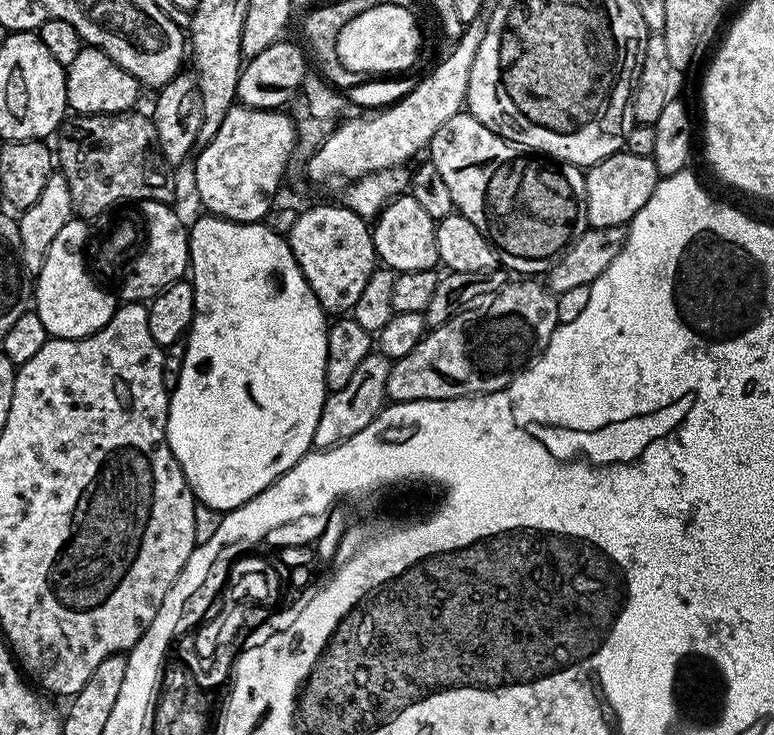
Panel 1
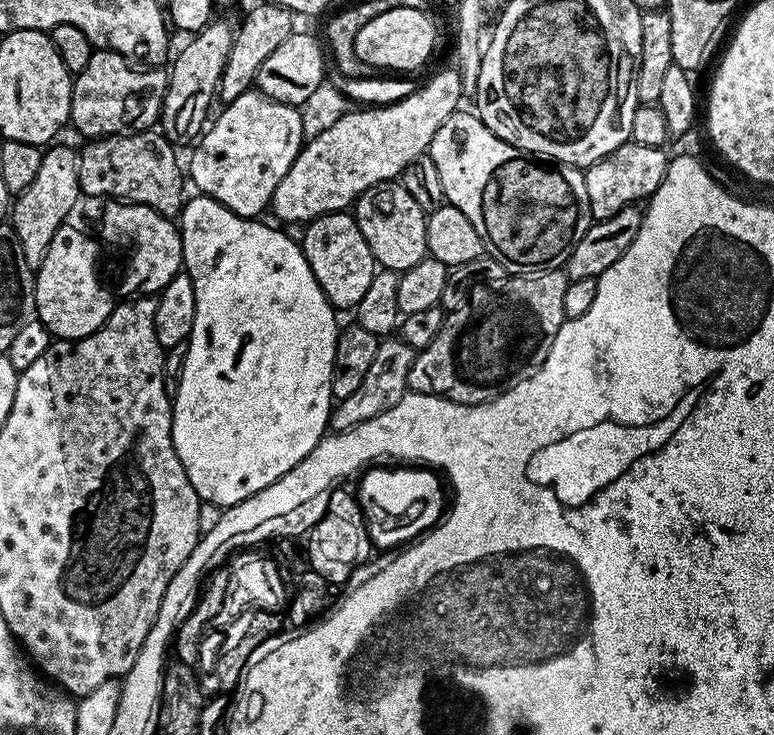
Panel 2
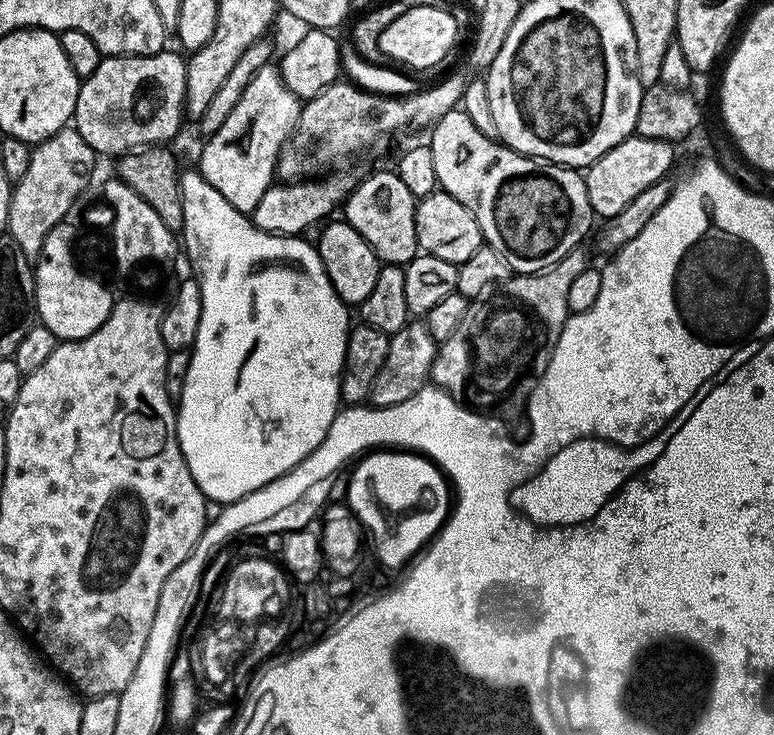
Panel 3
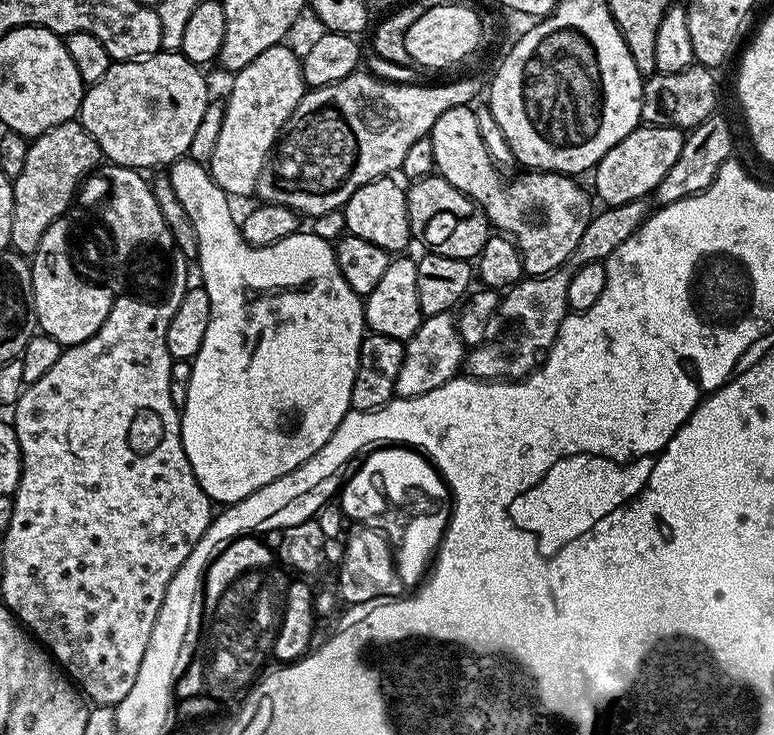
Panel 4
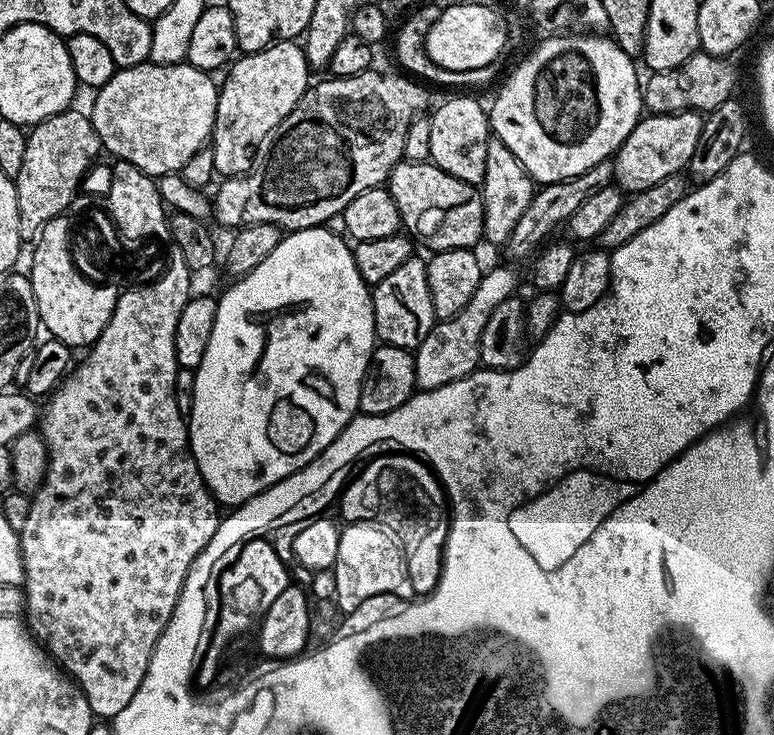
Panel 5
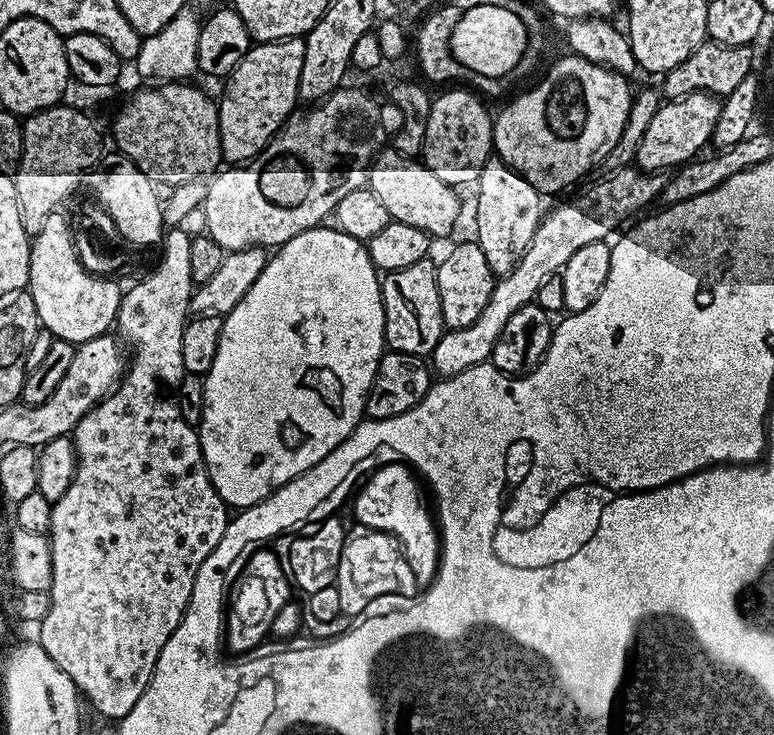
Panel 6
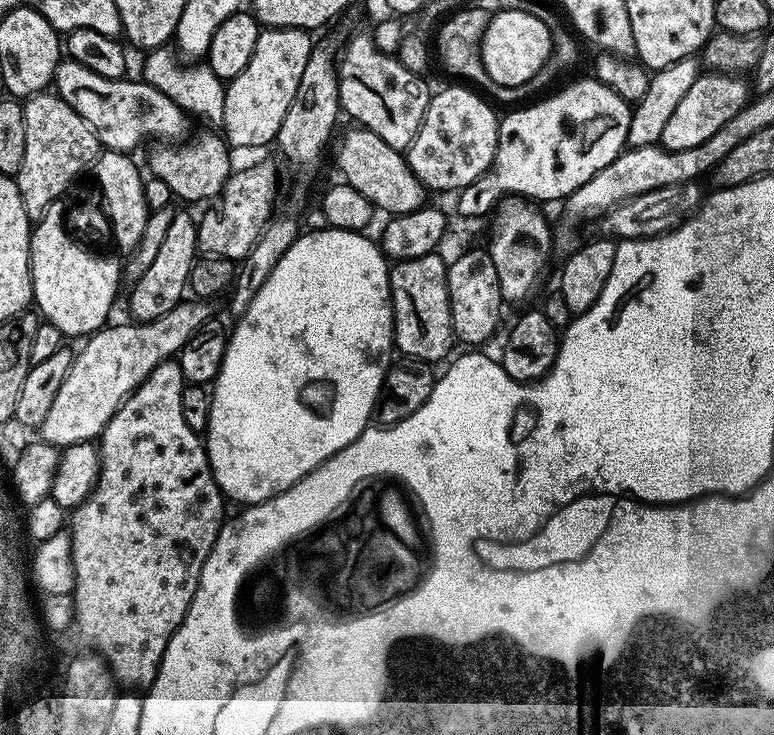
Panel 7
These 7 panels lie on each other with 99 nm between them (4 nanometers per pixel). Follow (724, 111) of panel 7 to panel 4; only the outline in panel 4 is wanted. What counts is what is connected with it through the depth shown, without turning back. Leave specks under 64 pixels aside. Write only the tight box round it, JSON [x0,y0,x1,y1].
[594,126,686,205]

